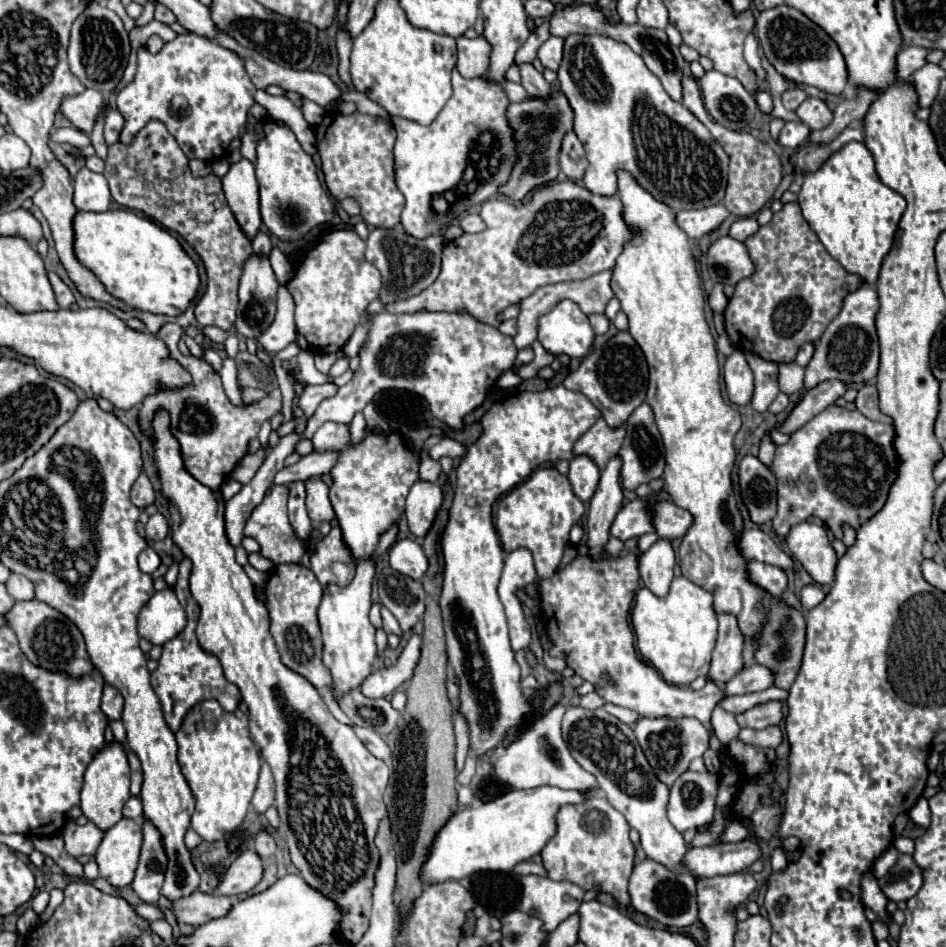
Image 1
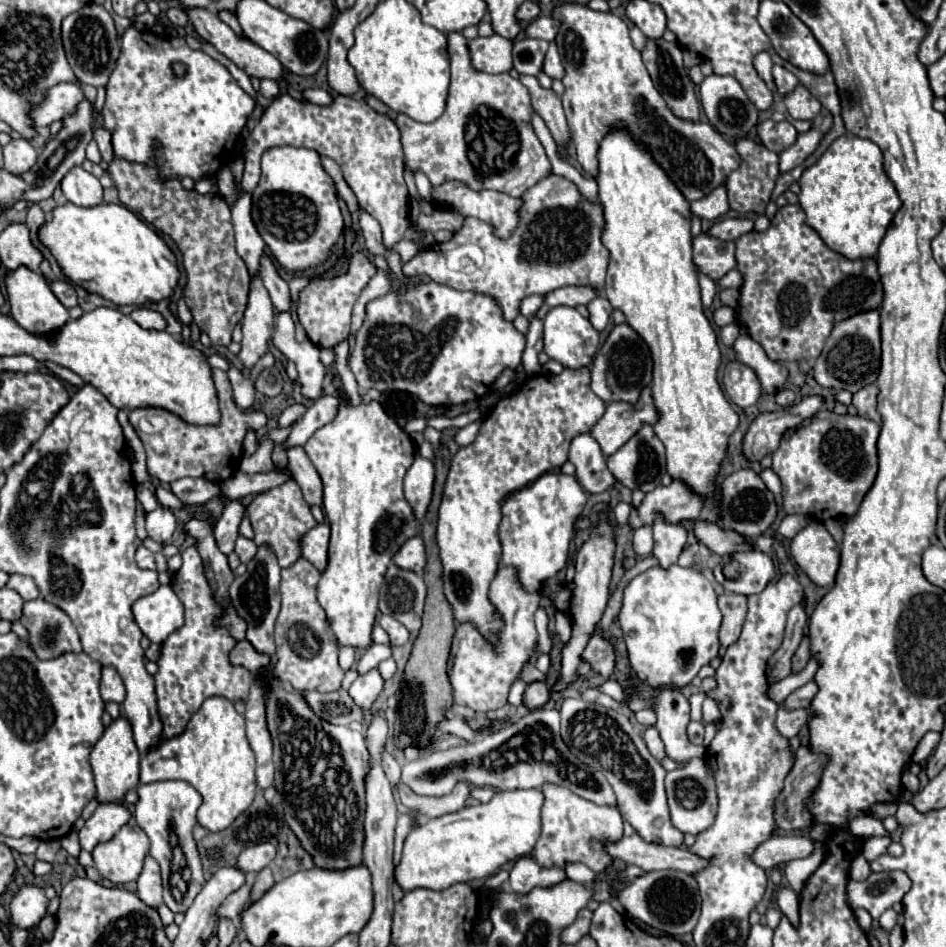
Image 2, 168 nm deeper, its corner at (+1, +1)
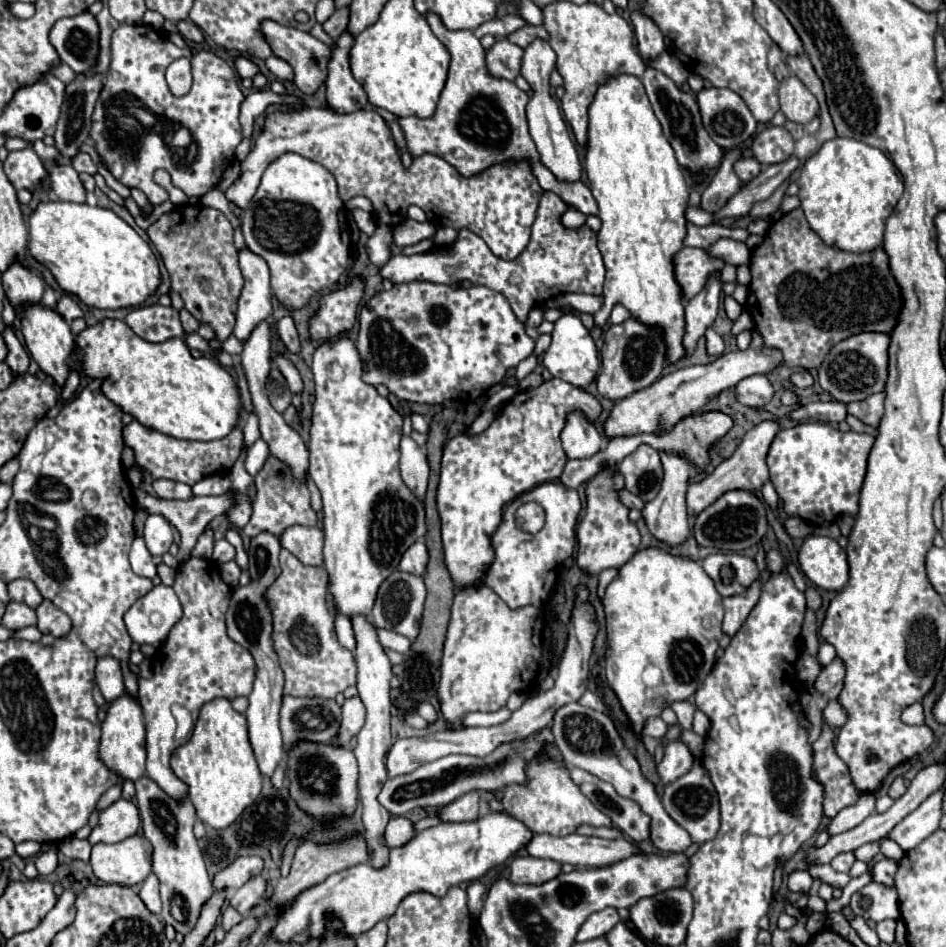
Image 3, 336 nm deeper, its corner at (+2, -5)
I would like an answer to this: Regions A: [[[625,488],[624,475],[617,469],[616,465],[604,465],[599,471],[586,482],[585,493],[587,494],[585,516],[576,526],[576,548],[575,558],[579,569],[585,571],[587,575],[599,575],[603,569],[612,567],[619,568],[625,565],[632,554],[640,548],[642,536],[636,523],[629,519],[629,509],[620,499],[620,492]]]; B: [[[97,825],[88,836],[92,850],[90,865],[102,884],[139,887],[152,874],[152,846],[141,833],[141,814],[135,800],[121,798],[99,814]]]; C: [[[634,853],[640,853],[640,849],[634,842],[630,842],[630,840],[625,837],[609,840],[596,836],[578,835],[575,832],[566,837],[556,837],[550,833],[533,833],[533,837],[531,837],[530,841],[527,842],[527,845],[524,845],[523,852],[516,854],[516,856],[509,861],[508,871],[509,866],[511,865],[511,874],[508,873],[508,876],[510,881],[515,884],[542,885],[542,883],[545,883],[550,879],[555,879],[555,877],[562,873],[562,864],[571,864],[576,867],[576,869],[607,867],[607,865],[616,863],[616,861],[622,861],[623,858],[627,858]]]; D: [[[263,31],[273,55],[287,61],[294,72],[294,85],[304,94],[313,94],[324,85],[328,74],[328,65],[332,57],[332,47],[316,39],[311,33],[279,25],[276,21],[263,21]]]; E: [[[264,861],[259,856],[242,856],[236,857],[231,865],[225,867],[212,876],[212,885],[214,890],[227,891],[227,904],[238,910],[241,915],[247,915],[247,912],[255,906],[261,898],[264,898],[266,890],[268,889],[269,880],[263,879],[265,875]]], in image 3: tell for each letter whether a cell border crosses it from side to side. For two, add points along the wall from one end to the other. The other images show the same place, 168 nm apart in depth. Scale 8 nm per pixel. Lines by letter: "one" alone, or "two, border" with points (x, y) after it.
A: one
B: two, border (140, 833), (132, 834), (117, 842), (97, 842), (91, 845)
C: two, border (522, 852), (539, 858), (550, 858), (562, 863)
D: one
E: two, border (262, 874), (255, 874), (237, 888), (228, 891)

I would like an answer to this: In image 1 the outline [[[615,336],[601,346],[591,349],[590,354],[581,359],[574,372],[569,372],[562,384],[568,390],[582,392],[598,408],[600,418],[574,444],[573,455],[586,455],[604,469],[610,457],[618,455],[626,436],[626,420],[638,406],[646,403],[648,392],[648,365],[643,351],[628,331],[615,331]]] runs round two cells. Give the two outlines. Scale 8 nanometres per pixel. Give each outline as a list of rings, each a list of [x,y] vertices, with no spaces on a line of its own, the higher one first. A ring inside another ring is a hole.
[[[615,331],[615,336],[601,346],[591,349],[590,354],[581,359],[574,372],[569,372],[562,384],[568,390],[582,392],[598,408],[600,417],[609,427],[621,427],[638,406],[646,403],[648,392],[648,365],[643,351],[628,331]]]
[[[602,417],[577,440],[574,444],[573,455],[586,455],[597,463],[599,469],[604,469],[610,457],[618,455],[619,449],[626,436],[626,423],[621,427],[613,428],[606,424]]]

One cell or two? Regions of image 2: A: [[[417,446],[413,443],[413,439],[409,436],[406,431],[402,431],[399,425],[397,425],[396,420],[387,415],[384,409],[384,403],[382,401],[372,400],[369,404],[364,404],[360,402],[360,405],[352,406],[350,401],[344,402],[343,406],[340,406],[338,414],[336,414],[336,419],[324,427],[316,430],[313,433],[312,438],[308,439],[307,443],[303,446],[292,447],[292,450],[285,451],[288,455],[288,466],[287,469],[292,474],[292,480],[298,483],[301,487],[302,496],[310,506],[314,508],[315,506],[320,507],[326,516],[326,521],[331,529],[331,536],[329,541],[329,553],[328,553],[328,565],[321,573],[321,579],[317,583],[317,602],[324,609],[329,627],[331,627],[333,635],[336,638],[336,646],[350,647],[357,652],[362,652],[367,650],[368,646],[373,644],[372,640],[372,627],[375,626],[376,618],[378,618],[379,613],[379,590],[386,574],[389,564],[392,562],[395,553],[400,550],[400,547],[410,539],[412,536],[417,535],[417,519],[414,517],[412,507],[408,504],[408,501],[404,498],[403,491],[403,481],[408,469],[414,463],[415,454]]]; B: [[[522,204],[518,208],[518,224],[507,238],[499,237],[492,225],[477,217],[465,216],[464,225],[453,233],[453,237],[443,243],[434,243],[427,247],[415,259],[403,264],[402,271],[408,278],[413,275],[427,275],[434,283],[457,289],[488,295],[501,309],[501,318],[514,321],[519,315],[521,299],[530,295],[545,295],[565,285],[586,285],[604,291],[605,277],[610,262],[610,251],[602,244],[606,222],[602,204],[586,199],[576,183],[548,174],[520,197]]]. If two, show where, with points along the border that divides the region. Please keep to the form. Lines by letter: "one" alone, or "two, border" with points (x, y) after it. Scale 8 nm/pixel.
A: two, border (303, 446), (303, 451), (321, 478), (323, 493), (321, 508)
B: one

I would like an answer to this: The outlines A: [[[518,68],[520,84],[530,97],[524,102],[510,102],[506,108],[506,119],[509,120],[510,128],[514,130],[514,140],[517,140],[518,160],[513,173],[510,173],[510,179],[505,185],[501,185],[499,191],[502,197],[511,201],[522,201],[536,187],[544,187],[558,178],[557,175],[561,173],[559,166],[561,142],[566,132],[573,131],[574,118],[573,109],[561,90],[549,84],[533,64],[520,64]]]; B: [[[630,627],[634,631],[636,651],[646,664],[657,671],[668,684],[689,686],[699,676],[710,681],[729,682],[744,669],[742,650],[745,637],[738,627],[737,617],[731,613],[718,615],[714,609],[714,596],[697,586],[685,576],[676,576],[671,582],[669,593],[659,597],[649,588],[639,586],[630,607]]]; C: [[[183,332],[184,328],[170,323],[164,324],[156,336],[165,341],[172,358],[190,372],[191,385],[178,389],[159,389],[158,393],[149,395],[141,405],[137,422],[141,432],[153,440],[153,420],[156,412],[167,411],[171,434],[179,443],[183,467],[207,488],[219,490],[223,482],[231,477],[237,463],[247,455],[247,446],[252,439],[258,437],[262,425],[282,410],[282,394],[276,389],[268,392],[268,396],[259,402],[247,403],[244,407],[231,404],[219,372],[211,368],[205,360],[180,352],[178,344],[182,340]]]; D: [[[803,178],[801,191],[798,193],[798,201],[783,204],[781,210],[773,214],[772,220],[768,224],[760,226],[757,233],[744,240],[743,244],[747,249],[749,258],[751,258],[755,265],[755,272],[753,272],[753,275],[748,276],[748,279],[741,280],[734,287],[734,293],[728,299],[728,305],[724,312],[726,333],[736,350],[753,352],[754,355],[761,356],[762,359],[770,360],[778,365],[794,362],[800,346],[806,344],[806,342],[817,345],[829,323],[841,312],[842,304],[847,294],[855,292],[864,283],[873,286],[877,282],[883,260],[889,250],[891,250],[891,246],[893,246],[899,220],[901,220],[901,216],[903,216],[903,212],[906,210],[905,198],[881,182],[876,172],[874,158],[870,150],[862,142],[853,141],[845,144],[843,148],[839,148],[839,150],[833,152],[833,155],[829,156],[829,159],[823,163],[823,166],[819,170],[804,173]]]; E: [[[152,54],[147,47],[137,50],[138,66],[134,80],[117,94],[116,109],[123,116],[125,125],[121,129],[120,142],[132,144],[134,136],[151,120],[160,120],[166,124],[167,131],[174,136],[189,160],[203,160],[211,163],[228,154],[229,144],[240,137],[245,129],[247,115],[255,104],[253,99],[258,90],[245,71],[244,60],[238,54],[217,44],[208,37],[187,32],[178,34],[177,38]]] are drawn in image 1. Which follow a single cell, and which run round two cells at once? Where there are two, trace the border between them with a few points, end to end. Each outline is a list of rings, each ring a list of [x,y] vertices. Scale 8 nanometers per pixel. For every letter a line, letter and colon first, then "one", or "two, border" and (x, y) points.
A: two, border (554, 86), (547, 99), (535, 96), (530, 97)
B: two, border (718, 615), (717, 636), (709, 660), (707, 677)
C: one
D: two, border (798, 201), (802, 216), (826, 251), (848, 271), (856, 273), (864, 282)
E: one

